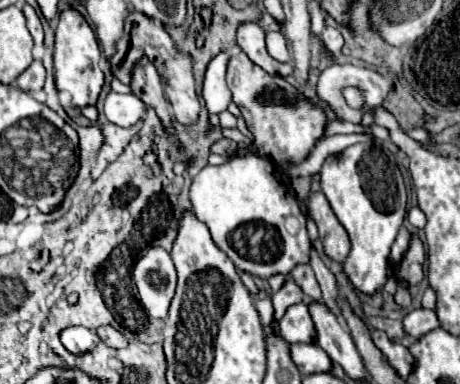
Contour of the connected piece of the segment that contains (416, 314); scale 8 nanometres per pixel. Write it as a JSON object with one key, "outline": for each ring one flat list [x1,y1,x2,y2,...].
{"outline":[[418,308,418,310,412,310,410,314,404,316,402,326,404,326,404,332,410,334,412,338,422,338,430,330,438,328,438,318,436,318,434,310]]}

